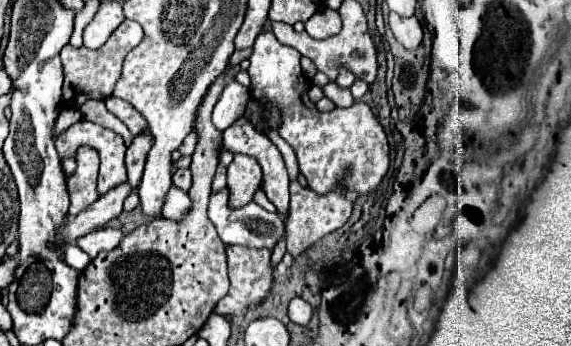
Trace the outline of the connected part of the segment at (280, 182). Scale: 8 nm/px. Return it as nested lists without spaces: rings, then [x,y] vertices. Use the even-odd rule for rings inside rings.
[[[244,116],[223,132],[223,146],[225,150],[233,154],[251,155],[257,160],[263,171],[262,189],[266,192],[266,196],[276,204],[276,212],[284,220],[284,216],[288,214],[288,204],[290,204],[290,198],[288,198],[288,184],[290,184],[290,180],[288,180],[286,166],[284,166],[284,160],[280,156],[278,148]]]

